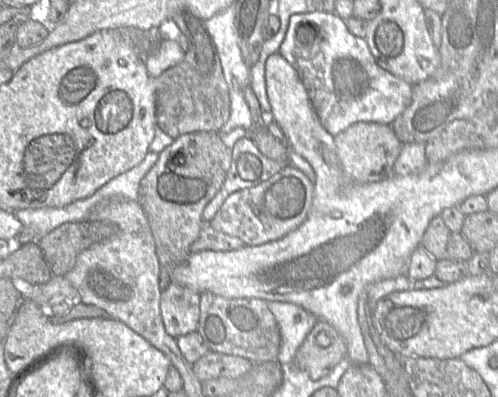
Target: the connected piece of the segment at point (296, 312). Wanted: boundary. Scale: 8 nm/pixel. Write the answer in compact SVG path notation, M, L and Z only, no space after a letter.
M268 300L267 305L277 321L281 335L278 361L282 366L290 366L294 364L299 347L319 318L297 304Z

